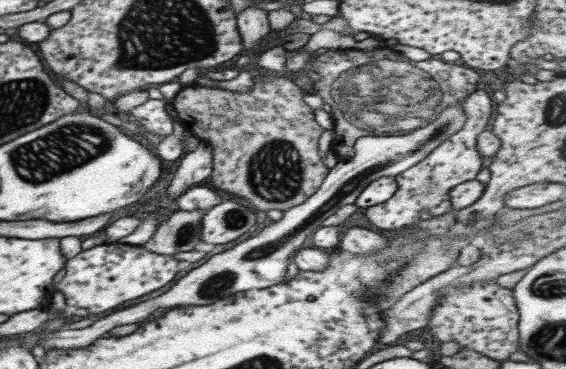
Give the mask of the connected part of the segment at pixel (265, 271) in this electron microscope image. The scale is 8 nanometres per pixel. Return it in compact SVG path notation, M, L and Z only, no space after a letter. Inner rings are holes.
M461 102L456 105L449 105L439 113L439 116L425 126L412 129L401 134L381 134L362 136L354 142L354 155L345 160L338 160L337 163L328 170L325 179L319 188L305 200L283 210L283 216L277 221L261 229L260 233L245 239L245 242L235 244L229 250L223 250L212 255L204 263L191 269L184 276L169 287L167 294L163 292L161 296L151 298L124 307L118 311L113 311L96 321L90 326L81 329L59 329L50 332L46 336L32 335L30 338L21 338L25 348L33 348L41 345L43 348L81 348L87 346L87 342L93 342L99 338L103 332L115 328L115 326L141 322L153 312L155 308L175 308L175 306L187 306L187 304L211 304L213 300L225 298L233 292L243 292L249 289L262 289L273 286L283 279L287 270L287 260L296 250L302 249L305 237L309 236L325 218L332 214L341 206L354 204L357 195L365 188L366 184L381 177L395 177L402 170L412 167L419 162L428 152L439 146L443 140L448 139L463 123L464 112L460 107Z

